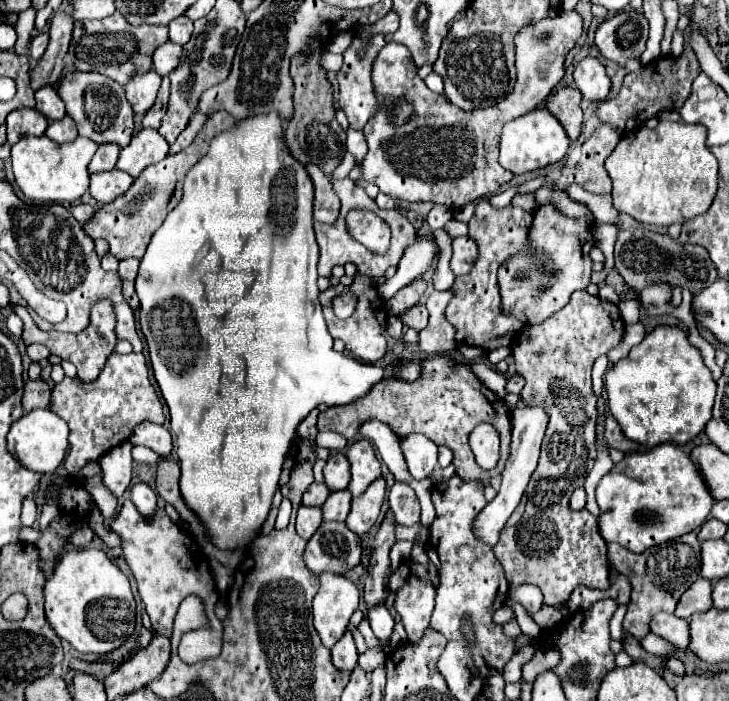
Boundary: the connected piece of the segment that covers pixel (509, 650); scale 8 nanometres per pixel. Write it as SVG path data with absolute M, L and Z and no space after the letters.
M451 476L441 490L441 504L437 504L437 516L429 528L429 540L425 550L439 568L441 584L437 588L435 610L431 616L431 626L441 632L448 641L459 640L461 618L467 614L475 626L477 644L473 650L473 660L483 678L503 672L505 664L515 652L515 640L505 636L503 626L493 622L493 612L501 608L507 600L509 584L505 580L503 568L493 556L491 546L475 540L471 532L471 522L475 514L487 504L483 498L483 482L479 480L461 480L461 476Z

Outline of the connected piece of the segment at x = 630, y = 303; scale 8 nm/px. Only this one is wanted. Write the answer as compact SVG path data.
M621 300L617 306L619 306L619 312L621 312L625 324L635 324L639 320L641 306L637 300Z

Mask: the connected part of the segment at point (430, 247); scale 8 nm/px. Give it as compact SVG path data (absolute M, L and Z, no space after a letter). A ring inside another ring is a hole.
M417 236L415 242L409 244L409 248L405 248L405 256L401 256L395 276L377 286L379 296L383 300L391 300L401 288L413 284L413 280L417 278L423 278L433 268L437 254L439 248L435 240L427 236Z

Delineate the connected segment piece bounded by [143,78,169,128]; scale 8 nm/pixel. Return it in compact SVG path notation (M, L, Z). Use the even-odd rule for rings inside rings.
M163 78L155 104L143 116L143 126L145 128L159 128L159 124L161 124L165 112L167 112L167 98L169 98L169 78Z

